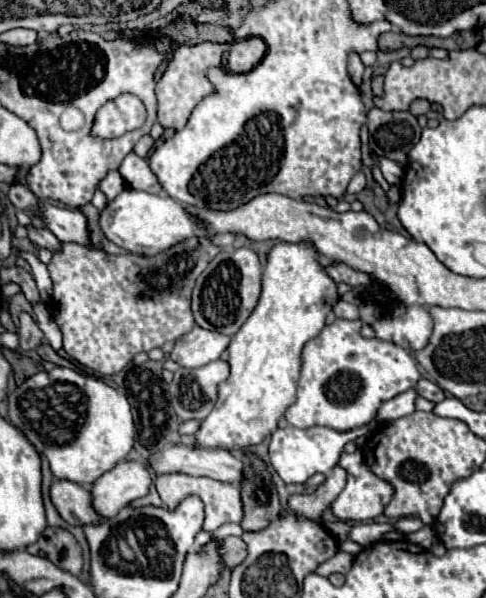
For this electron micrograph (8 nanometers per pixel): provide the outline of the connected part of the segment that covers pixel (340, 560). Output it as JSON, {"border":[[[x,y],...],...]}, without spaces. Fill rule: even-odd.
{"border":[[[339,551],[333,559],[327,559],[325,563],[321,563],[315,573],[317,575],[325,575],[325,577],[331,575],[331,573],[347,573],[351,563],[353,563],[353,555],[349,555],[345,551]]]}

